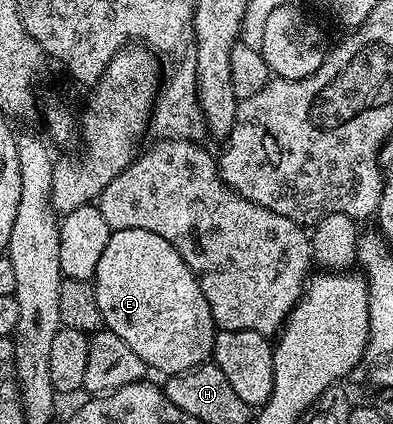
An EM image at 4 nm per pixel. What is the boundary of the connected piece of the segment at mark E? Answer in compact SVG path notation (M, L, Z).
M117 229L112 232L106 243L106 251L102 251L102 259L98 259L94 284L98 311L102 311L105 326L118 335L118 339L125 341L130 351L135 351L149 370L157 369L163 375L184 373L211 358L212 344L216 341L218 330L216 320L210 315L210 303L206 303L202 287L198 287L198 279L182 255L178 255L178 251L174 251L174 247L166 243L162 235L141 229Z

